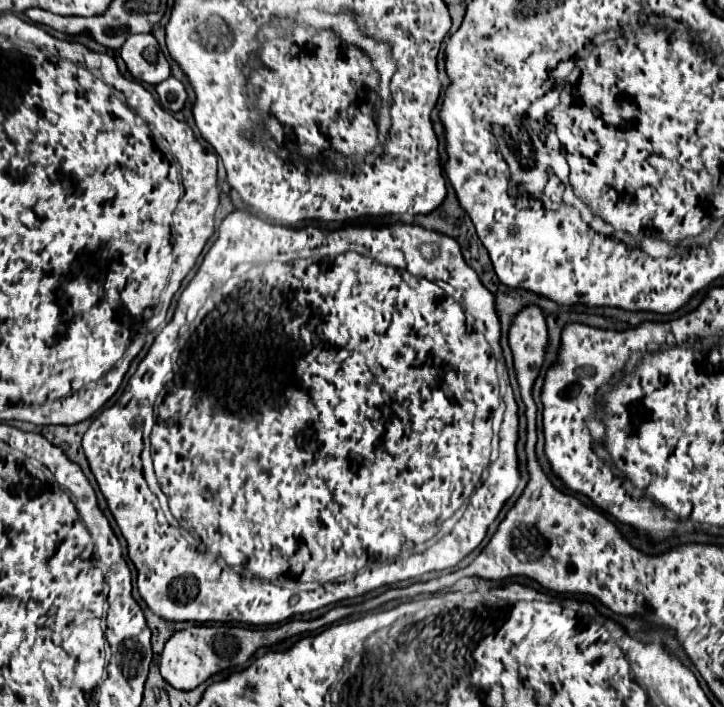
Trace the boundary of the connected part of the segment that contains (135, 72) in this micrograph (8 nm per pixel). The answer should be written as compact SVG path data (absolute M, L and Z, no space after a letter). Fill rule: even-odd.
M135 34L127 38L119 54L133 78L155 86L171 76L169 62L157 48L161 46L153 34Z

